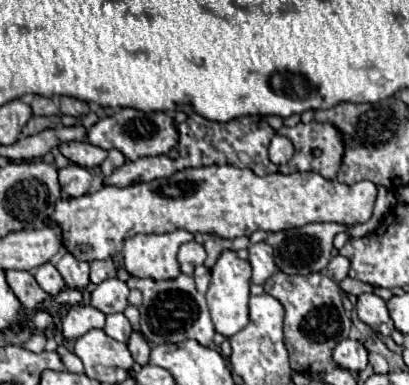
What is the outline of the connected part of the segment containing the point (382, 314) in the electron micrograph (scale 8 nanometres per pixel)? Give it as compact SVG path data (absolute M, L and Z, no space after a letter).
M363 293L363 295L359 295L355 309L359 313L359 319L363 323L367 323L369 327L373 327L373 329L379 327L381 323L389 323L391 325L387 303L379 295L375 295L375 293Z

